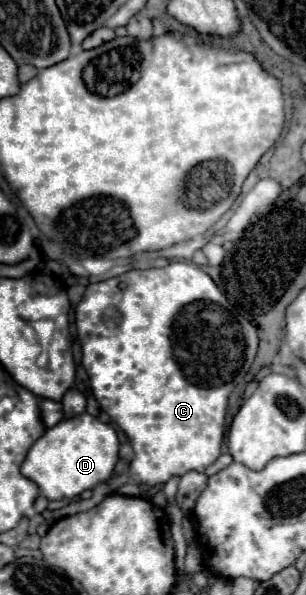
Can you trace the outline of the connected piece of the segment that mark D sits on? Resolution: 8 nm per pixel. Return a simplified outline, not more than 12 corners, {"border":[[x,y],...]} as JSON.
{"border":[[90,413],[46,429],[22,475],[48,501],[110,479],[120,441]]}

